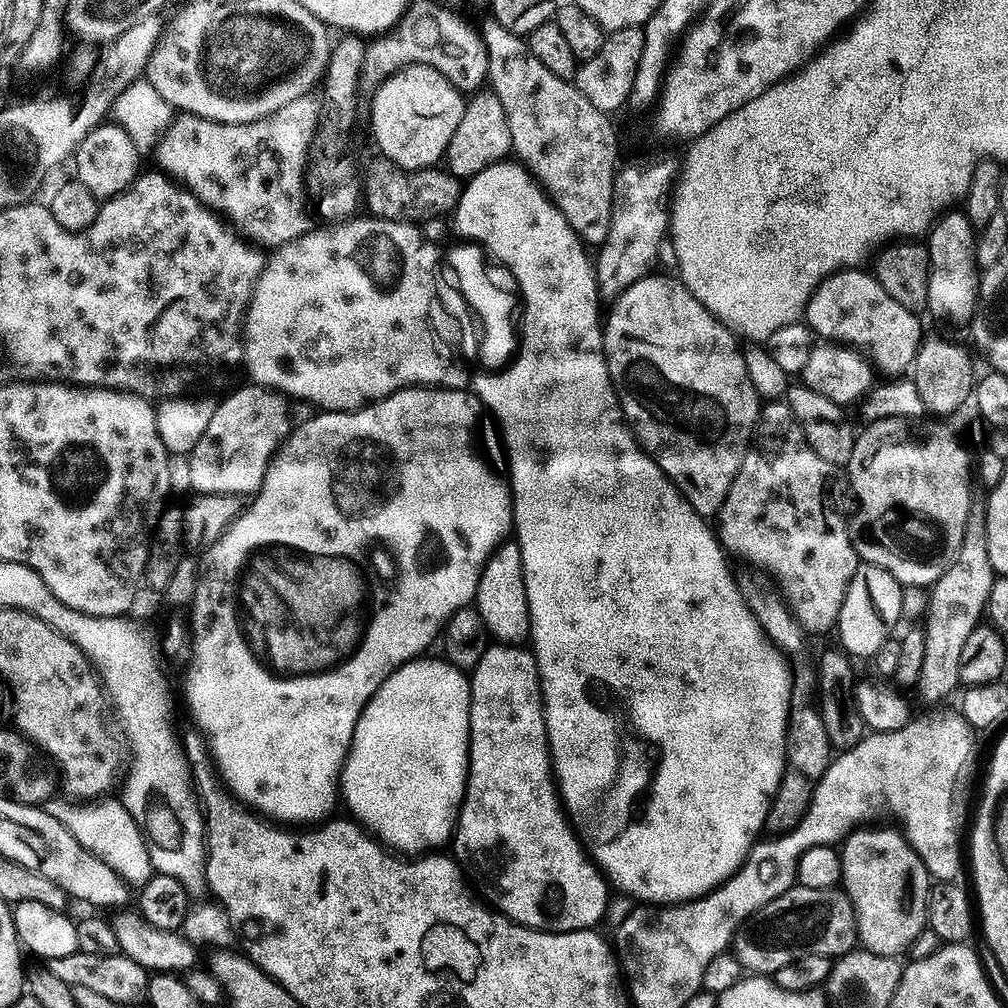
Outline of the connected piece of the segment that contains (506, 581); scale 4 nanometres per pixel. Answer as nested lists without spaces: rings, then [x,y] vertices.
[[[505,542],[492,553],[484,564],[484,572],[476,587],[474,607],[482,614],[482,622],[488,628],[489,637],[502,644],[520,646],[529,639],[528,603],[520,548],[514,542]]]

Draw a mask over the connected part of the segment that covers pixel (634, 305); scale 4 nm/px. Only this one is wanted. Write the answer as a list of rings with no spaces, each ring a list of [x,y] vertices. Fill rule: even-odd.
[[[649,274],[634,282],[629,288],[621,293],[616,301],[611,305],[612,317],[605,319],[602,324],[602,335],[604,338],[604,360],[608,363],[608,373],[612,379],[612,385],[616,387],[616,396],[620,399],[620,411],[632,433],[636,438],[636,443],[648,453],[656,465],[667,474],[669,480],[676,485],[681,496],[688,501],[688,505],[695,510],[699,516],[712,518],[717,515],[738,474],[738,470],[744,461],[744,454],[750,447],[756,430],[756,421],[760,419],[762,401],[756,395],[754,386],[750,382],[750,374],[746,374],[746,362],[744,352],[739,348],[737,337],[725,326],[694,294],[684,285],[684,281],[679,278],[671,280],[668,276],[655,276]]]

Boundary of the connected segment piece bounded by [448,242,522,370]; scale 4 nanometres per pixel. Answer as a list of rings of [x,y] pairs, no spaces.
[[[459,242],[448,252],[448,264],[452,267],[454,284],[468,305],[471,315],[478,321],[482,335],[478,340],[478,356],[484,359],[485,369],[499,370],[511,361],[518,351],[518,329],[522,324],[522,301],[517,289],[511,283],[495,284],[488,277],[488,268],[484,265],[486,252],[475,242]]]

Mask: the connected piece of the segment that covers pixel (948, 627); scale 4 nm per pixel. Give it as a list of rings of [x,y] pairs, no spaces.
[[[986,550],[984,558],[986,562],[982,564],[982,560],[964,562],[964,556],[953,555],[950,560],[952,565],[945,567],[935,584],[931,585],[932,597],[928,600],[928,617],[924,624],[922,623],[924,653],[918,681],[918,689],[920,688],[921,694],[928,700],[947,701],[944,699],[952,691],[955,693],[956,684],[961,683],[962,646],[966,646],[966,638],[970,638],[970,634],[981,623],[992,593],[992,583],[998,579],[996,571],[990,566],[990,554],[986,554]]]

